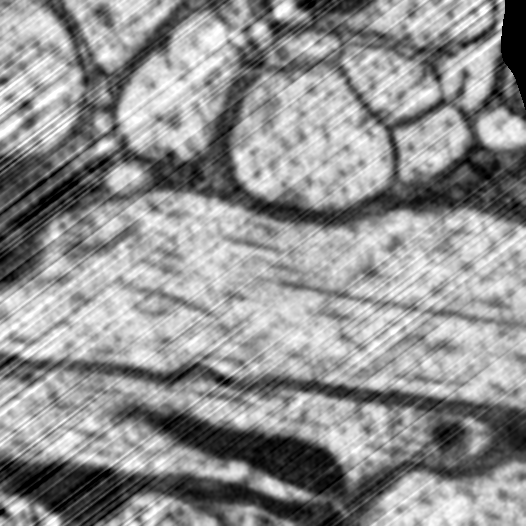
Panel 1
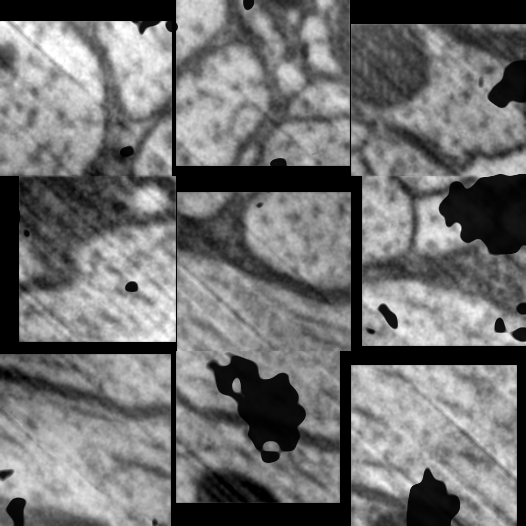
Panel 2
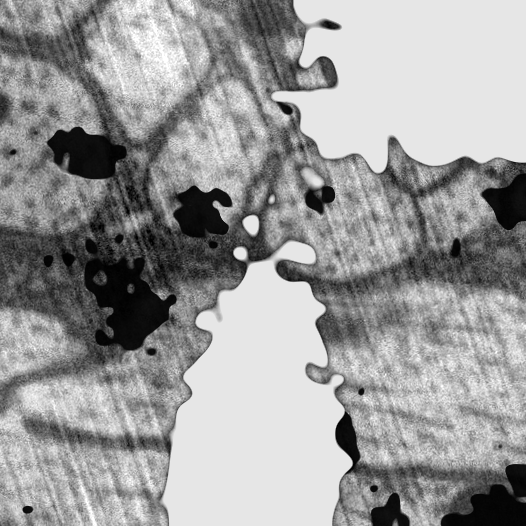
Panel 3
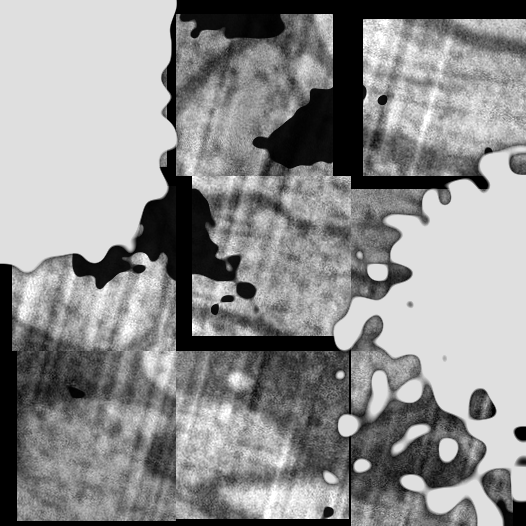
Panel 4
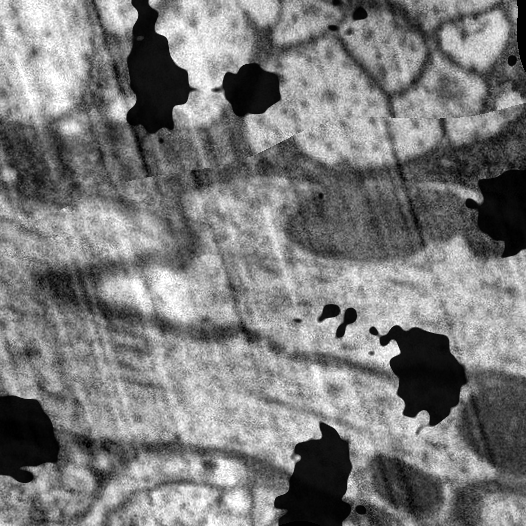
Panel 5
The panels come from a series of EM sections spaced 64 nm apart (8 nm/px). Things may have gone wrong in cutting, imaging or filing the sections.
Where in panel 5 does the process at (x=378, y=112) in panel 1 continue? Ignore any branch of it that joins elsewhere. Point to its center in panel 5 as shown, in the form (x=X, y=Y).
(x=383, y=45)

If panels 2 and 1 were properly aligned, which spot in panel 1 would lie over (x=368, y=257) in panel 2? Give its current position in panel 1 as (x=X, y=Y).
(x=356, y=191)

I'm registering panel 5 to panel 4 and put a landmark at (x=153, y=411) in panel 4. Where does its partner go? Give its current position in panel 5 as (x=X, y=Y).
(x=300, y=182)

